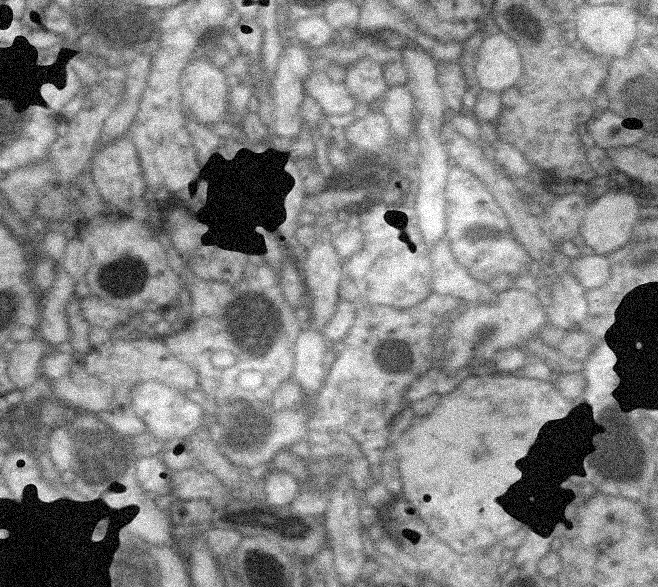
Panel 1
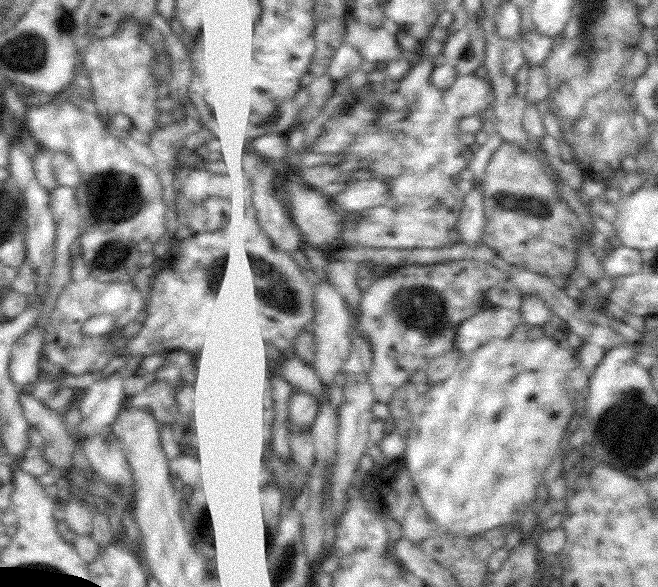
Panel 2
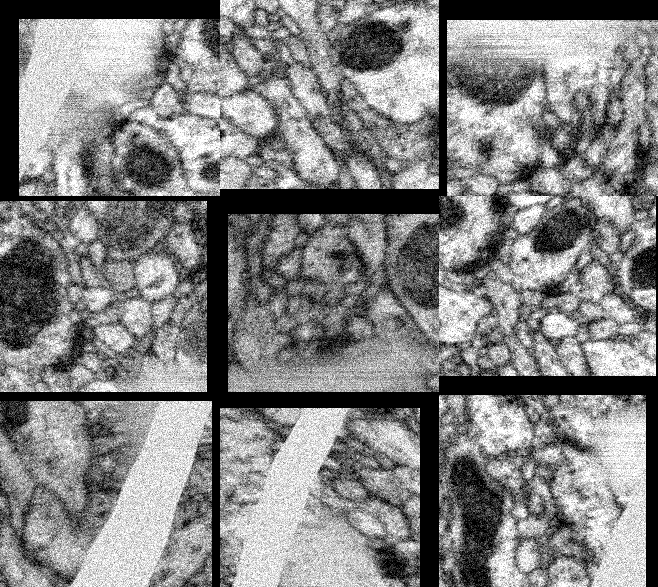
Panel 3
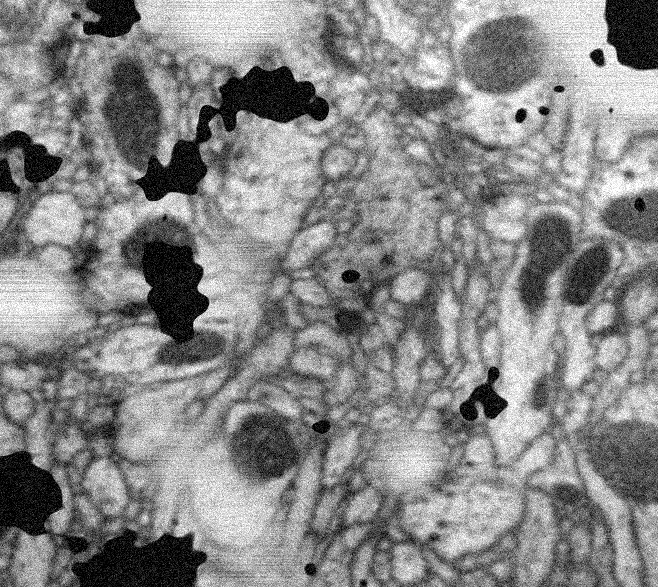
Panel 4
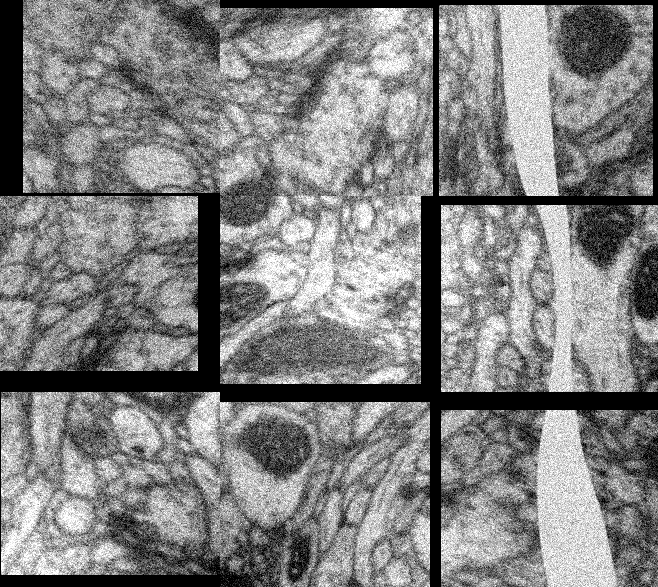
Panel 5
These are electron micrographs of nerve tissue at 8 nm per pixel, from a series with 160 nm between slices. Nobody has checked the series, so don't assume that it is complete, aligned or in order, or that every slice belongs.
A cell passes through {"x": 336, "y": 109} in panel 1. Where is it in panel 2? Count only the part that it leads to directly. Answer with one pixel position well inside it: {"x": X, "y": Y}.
{"x": 378, "y": 46}

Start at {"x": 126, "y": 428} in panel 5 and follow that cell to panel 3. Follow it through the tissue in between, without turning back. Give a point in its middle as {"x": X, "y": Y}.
{"x": 328, "y": 252}

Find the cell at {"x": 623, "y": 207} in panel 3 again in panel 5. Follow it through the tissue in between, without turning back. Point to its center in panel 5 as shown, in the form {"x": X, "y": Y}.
{"x": 79, "y": 149}

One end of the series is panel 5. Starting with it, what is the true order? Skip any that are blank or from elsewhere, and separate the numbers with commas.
5, 4, 3, 2, 1

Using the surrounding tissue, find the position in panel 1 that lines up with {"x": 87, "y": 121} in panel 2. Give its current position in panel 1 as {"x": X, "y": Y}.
{"x": 94, "y": 207}

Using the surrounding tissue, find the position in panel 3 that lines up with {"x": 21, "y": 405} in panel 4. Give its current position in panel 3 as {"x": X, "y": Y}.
{"x": 560, "y": 346}

